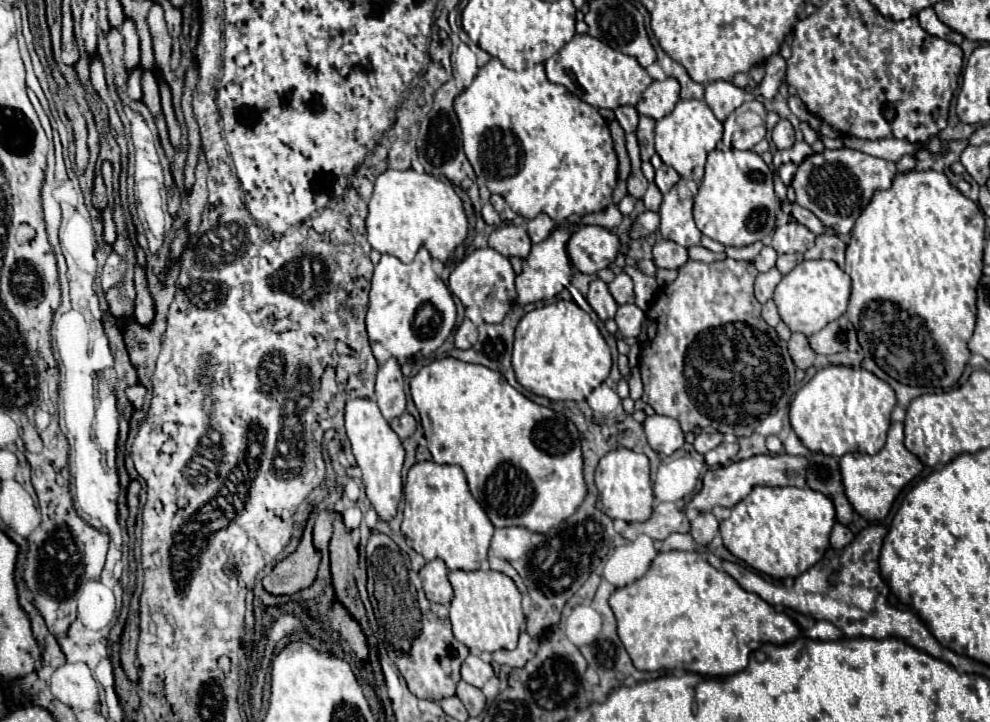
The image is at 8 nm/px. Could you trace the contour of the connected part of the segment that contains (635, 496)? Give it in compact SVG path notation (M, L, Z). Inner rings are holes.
M628 448L608 452L596 470L596 486L600 494L600 504L610 518L620 518L626 522L646 522L654 508L654 494L650 482L650 460L646 454L636 454Z

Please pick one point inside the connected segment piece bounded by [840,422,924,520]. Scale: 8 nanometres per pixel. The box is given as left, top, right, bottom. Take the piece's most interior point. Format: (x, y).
(871, 482)

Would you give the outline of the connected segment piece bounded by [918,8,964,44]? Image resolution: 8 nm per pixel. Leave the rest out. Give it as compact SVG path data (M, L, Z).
M932 8L920 10L920 12L918 12L918 20L920 20L920 26L922 26L928 34L932 34L932 36L938 36L938 38L942 38L942 40L946 40L946 42L952 42L952 44L962 44L962 40L964 40L962 34L954 32L954 30L948 28L946 24L942 24Z

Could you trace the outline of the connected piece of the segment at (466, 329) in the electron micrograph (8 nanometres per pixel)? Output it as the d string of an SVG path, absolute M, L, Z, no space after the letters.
M466 318L466 320L458 326L454 338L456 338L456 348L458 348L458 350L468 350L468 348L476 342L478 330L476 330L476 326Z

